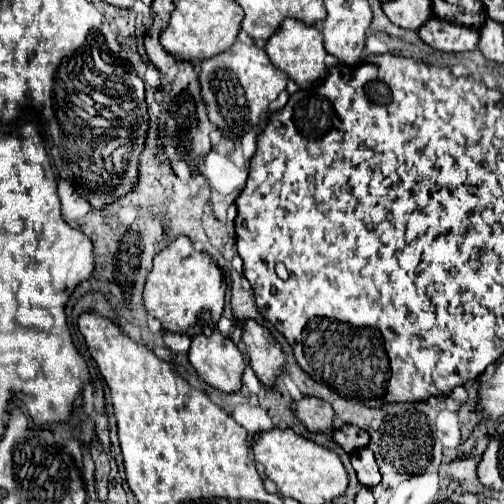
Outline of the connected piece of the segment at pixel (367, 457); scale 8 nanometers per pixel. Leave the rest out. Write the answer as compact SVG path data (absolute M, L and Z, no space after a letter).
M362 448L352 454L352 466L356 470L356 476L362 486L366 488L376 488L380 484L380 472L374 462L374 456L368 448Z

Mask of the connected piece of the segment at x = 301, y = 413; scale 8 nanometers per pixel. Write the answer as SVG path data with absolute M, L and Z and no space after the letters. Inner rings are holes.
M306 396L300 402L294 402L292 410L310 432L328 432L334 428L332 426L334 410L328 402L324 402L320 398Z

